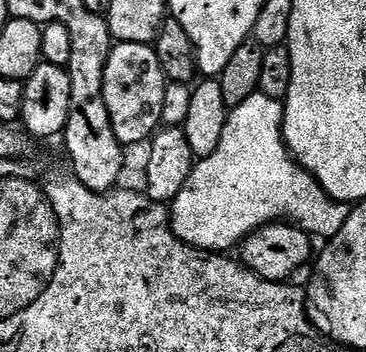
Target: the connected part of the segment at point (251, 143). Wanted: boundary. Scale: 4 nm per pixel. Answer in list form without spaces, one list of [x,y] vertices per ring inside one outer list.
[[[259,92],[228,111],[219,148],[194,165],[183,192],[171,203],[171,225],[179,240],[200,250],[229,252],[260,226],[282,220],[299,224],[317,240],[337,235],[347,224],[350,203],[334,200],[301,167],[285,144],[284,125],[284,105]]]

